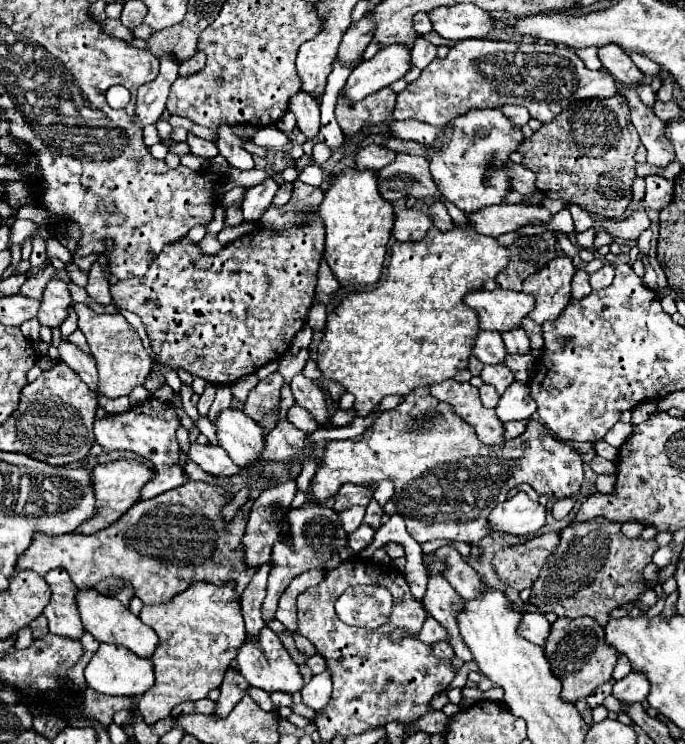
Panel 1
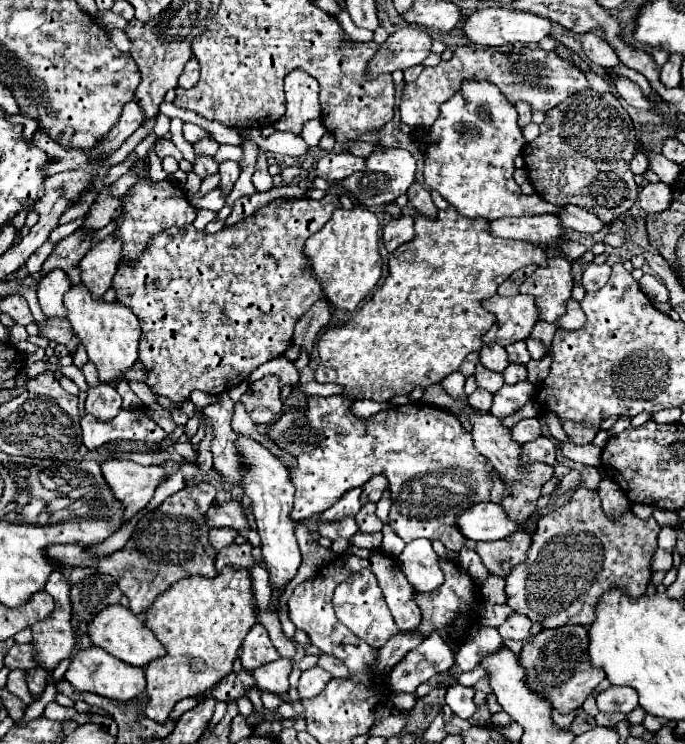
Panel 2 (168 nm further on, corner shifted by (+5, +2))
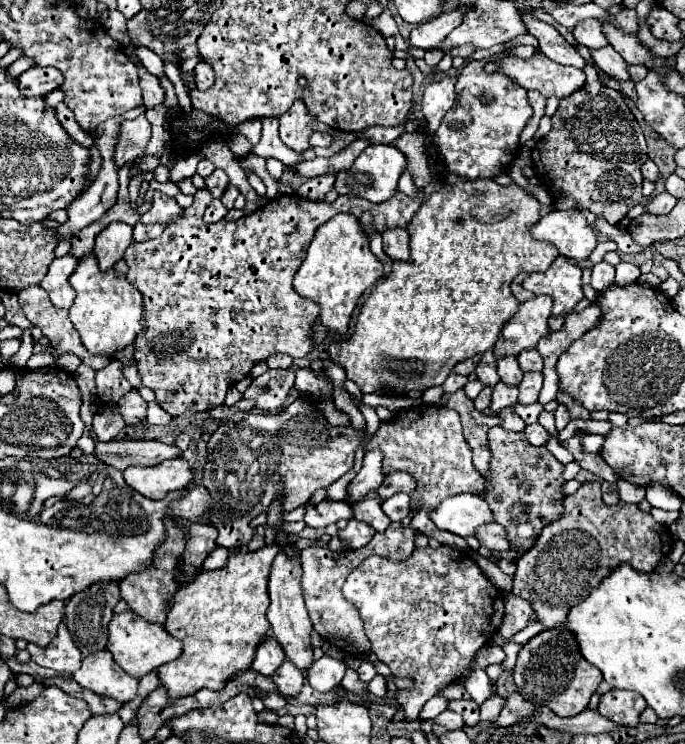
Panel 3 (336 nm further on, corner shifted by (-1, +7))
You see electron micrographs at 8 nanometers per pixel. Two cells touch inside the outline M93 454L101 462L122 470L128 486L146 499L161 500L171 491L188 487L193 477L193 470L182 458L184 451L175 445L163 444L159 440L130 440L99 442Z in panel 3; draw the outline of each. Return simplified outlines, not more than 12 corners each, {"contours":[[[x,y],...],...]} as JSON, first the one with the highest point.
{"contours":[[[159,440],[99,442],[93,454],[125,471],[180,458]],[[184,458],[155,466],[128,466],[128,486],[161,500],[188,487],[193,470]]]}

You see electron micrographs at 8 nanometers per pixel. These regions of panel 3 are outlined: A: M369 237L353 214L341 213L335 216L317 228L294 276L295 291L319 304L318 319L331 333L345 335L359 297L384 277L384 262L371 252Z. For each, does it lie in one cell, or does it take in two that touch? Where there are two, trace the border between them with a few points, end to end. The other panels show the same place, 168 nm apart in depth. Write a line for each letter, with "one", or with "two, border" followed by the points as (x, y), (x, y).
A: one

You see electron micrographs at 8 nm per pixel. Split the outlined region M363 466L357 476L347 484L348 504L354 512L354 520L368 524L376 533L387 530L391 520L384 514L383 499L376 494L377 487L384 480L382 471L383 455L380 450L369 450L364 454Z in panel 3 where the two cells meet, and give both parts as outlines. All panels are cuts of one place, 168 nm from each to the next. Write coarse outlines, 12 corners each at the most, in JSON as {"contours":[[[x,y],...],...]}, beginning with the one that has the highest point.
{"contours":[[[380,450],[364,454],[363,466],[347,484],[351,507],[384,480]],[[369,492],[352,507],[354,520],[384,532],[391,520],[383,512],[383,501]]]}

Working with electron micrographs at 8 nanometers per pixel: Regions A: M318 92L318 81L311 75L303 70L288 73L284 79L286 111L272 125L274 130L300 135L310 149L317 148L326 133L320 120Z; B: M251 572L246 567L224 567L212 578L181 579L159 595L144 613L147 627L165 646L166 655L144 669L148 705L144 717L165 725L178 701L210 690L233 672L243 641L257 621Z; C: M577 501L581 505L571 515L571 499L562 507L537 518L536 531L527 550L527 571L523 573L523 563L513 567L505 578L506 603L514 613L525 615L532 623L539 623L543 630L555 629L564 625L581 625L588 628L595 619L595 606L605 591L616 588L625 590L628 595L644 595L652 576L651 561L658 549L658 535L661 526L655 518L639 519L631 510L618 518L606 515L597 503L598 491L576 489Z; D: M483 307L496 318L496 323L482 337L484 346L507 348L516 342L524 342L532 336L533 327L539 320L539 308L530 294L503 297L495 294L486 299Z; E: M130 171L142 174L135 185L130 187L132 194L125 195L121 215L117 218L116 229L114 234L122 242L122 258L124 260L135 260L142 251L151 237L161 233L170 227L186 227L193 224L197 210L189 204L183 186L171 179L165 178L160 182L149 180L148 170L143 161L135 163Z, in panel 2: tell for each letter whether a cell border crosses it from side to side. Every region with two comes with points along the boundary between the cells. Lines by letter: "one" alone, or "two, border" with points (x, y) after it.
A: two, border (319, 119), (313, 118), (309, 120), (302, 127), (300, 134)
B: one
C: one
D: one
E: one

